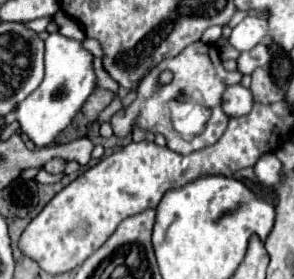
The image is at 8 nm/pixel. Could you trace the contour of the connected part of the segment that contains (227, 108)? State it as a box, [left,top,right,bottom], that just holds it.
[222,84,252,118]

